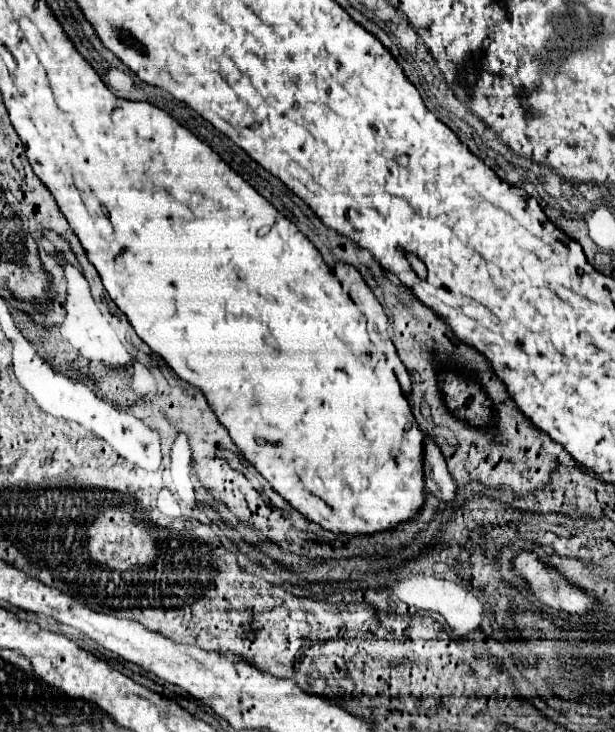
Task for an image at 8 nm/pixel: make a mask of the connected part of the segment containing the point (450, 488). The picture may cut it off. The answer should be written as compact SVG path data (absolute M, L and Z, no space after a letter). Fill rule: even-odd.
M425 434L425 456L423 456L423 474L425 474L425 486L443 502L453 500L455 496L455 484L451 480L451 474L447 472L447 466L443 462L443 454L439 446L435 446L435 440Z

